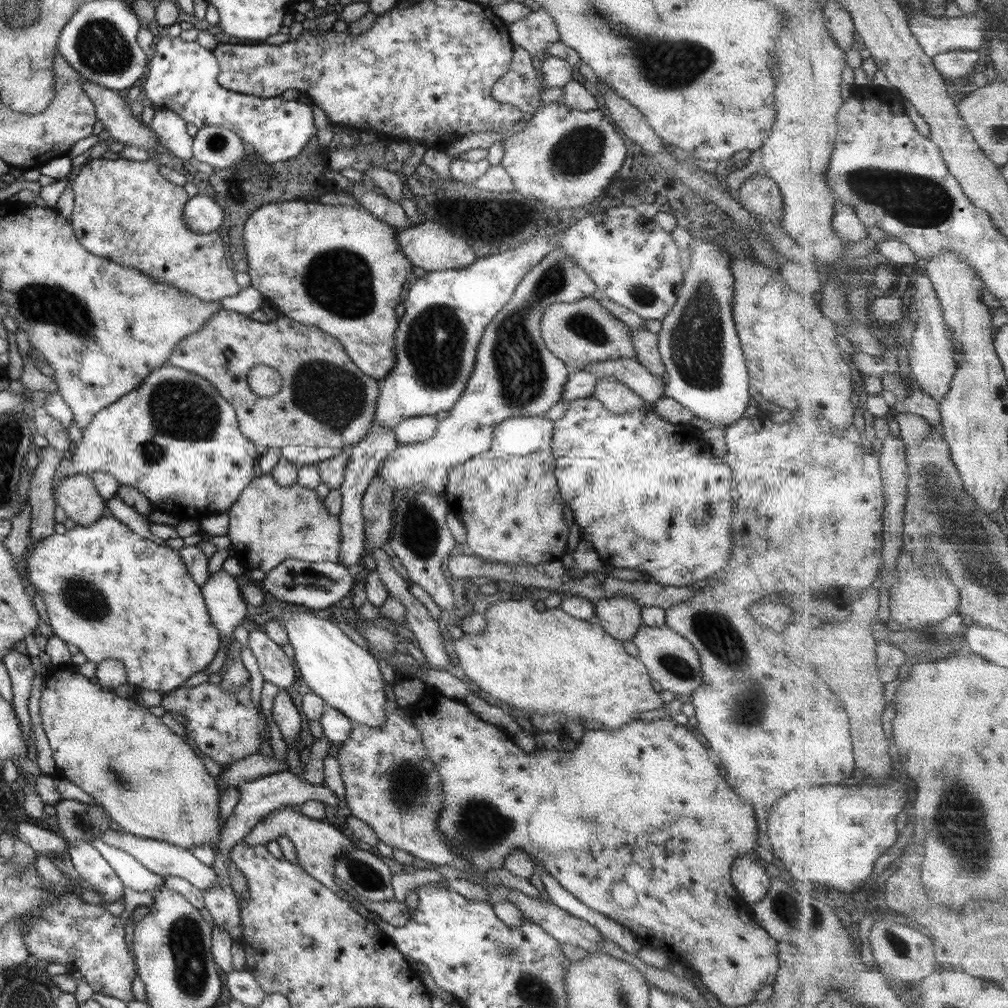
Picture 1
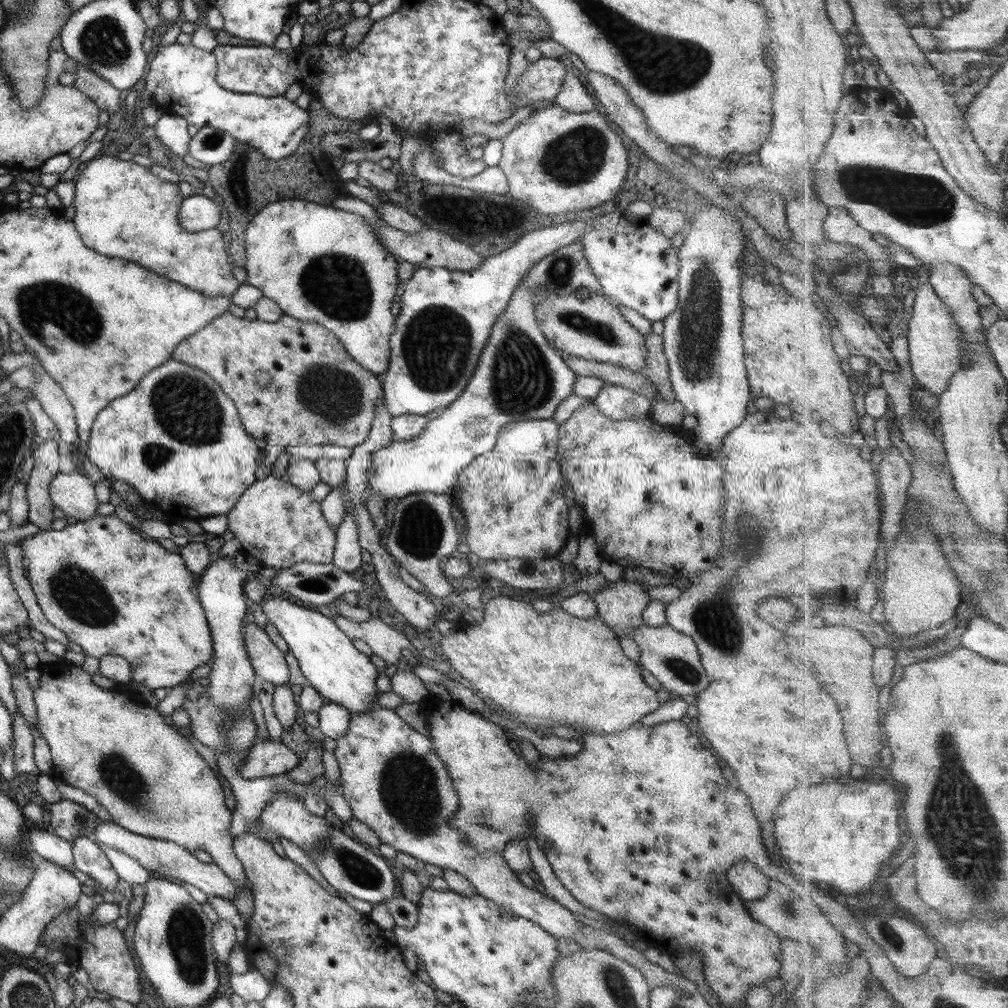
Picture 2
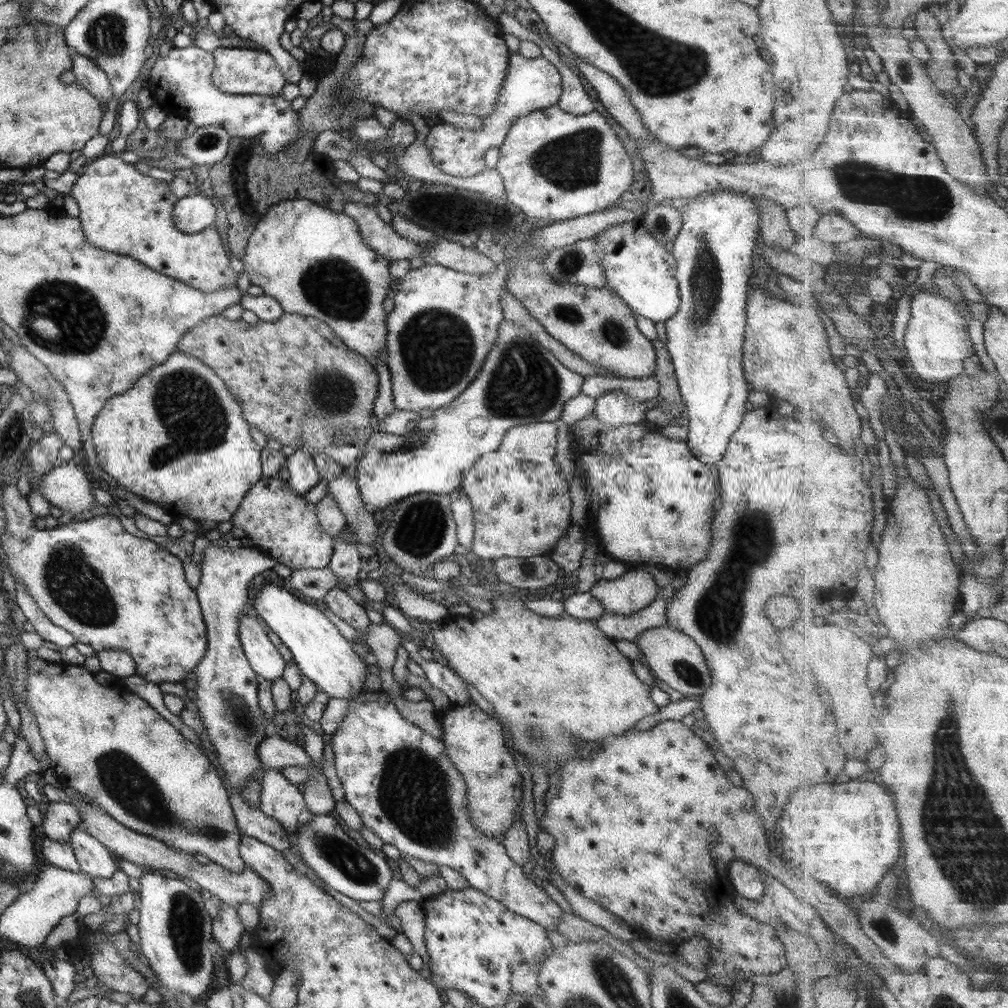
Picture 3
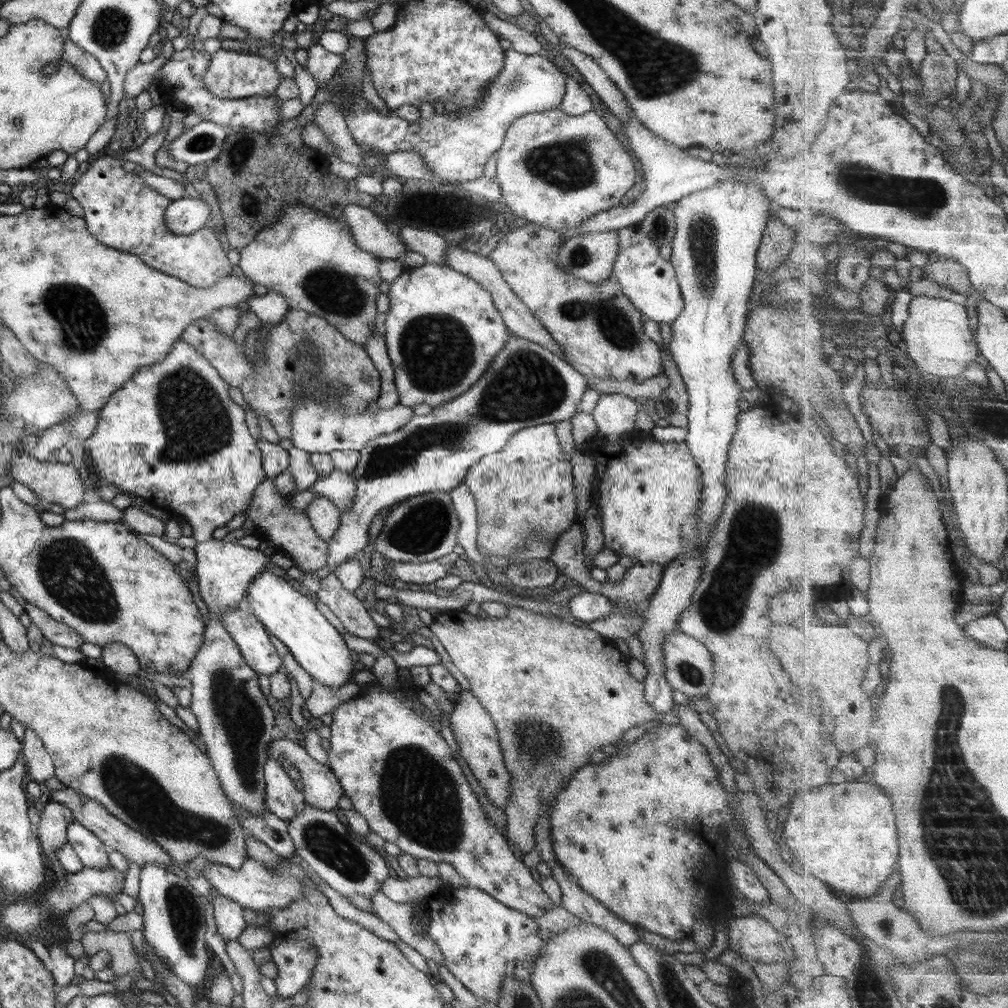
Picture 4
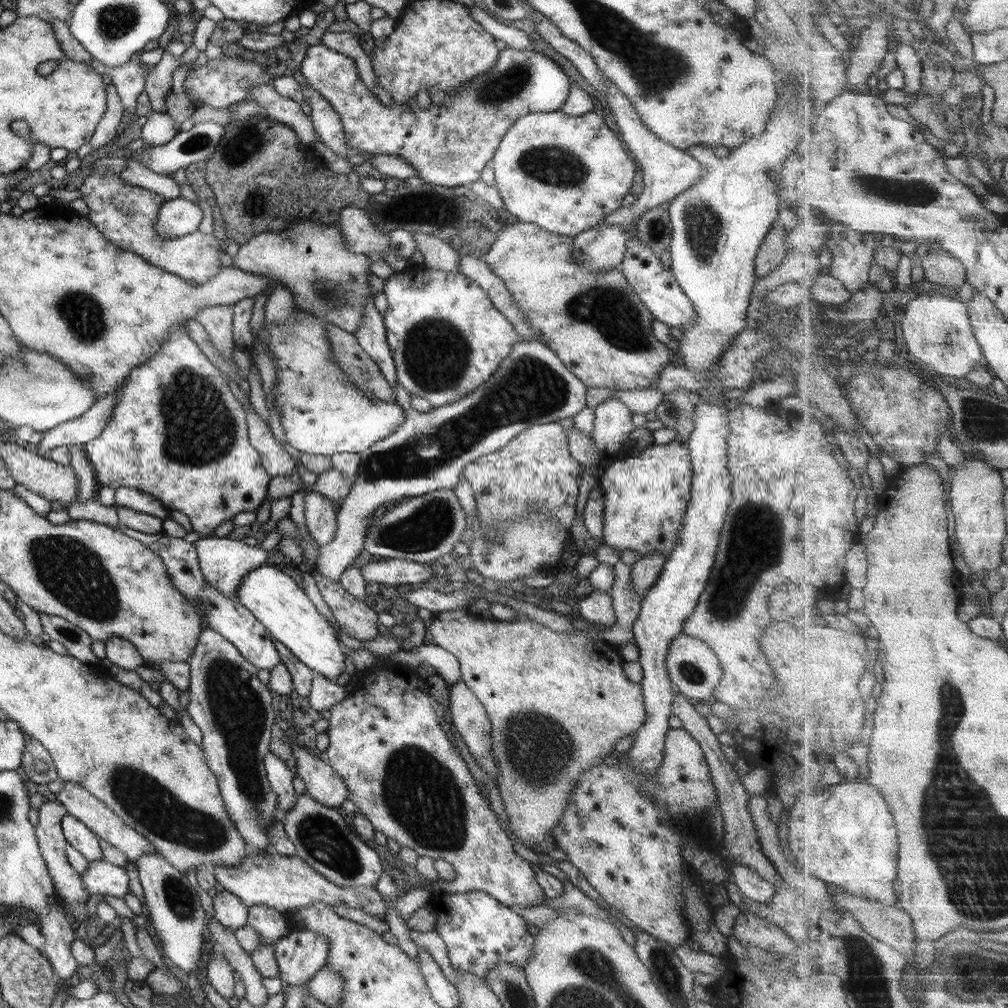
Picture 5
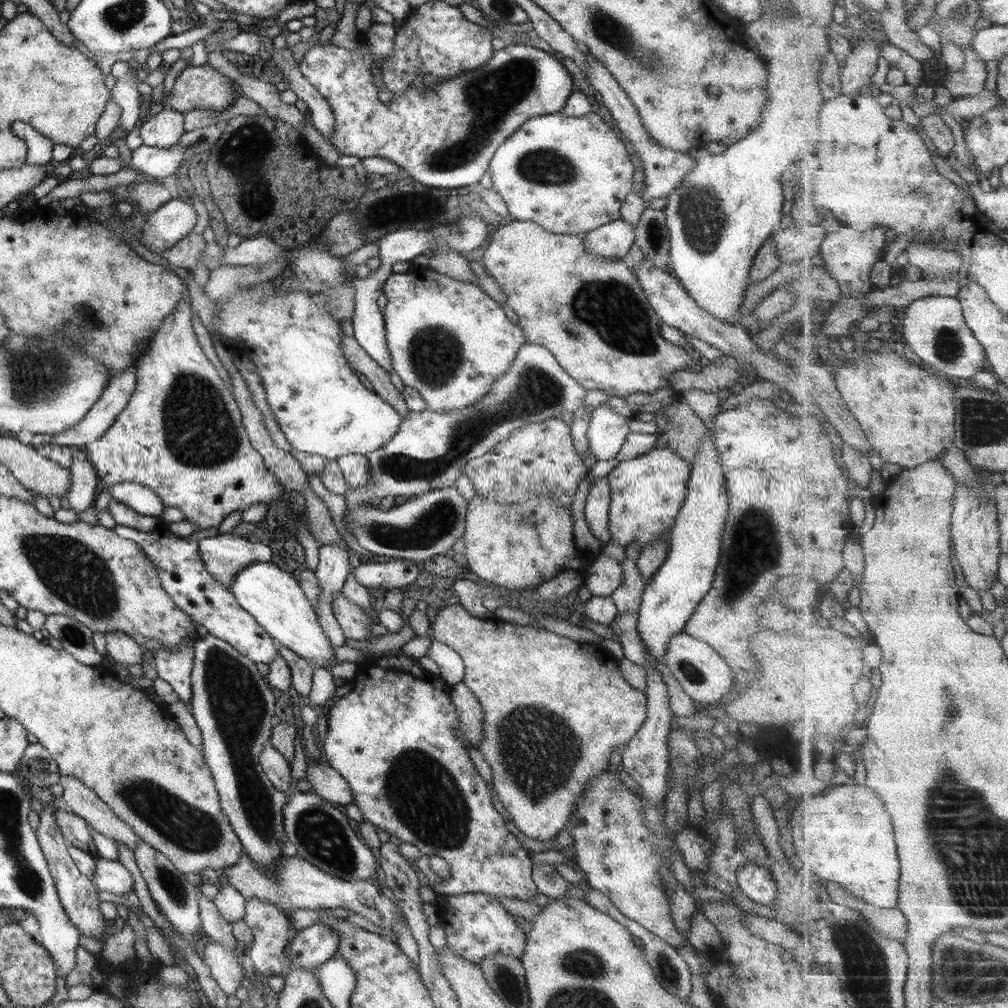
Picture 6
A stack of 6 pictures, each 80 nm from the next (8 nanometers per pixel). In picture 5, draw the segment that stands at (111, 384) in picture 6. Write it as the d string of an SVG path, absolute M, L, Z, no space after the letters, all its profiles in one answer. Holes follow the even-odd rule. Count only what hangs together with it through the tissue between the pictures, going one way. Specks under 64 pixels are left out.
M119 385L115 391L103 396L103 399L95 401L91 408L87 412L83 412L79 418L67 420L63 424L43 432L43 436L37 444L37 454L43 454L57 446L82 447L83 444L93 440L101 432L103 425L109 422L119 388L123 388L123 385Z

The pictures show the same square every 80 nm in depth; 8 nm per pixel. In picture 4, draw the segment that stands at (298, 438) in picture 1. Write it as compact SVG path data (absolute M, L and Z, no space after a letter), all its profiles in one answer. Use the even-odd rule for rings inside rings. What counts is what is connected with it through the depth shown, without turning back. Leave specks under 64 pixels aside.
M288 310L281 322L270 326L265 346L255 348L255 362L247 360L243 354L243 345L237 346L230 336L223 336L207 319L196 319L188 324L180 338L207 360L228 387L240 390L255 417L265 417L278 438L291 438L289 415L293 412L295 396L300 391L306 396L313 396L327 413L331 413L341 409L366 409L367 403L376 401L381 390L379 372L373 367L364 349L339 335L326 320L307 312ZM301 349L311 349L319 357L315 378L301 378L305 368L299 359L295 359Z

